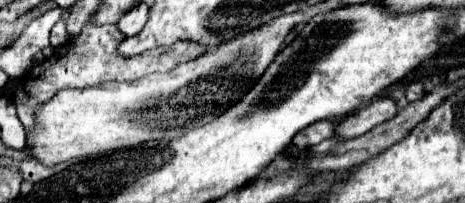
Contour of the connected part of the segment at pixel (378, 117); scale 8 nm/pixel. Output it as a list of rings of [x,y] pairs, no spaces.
[[[391,98],[373,100],[369,106],[361,108],[359,112],[353,112],[345,120],[341,120],[335,126],[335,136],[343,136],[343,140],[357,138],[357,136],[369,132],[371,128],[375,128],[377,124],[391,120],[395,114],[397,114],[395,100],[391,100]]]

